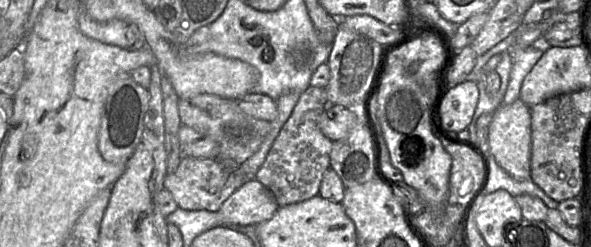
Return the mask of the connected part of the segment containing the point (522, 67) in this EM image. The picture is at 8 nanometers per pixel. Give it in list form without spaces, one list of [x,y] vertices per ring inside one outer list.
[[[533,46],[527,48],[510,47],[506,52],[511,58],[511,73],[502,105],[509,105],[520,98],[520,91],[527,74],[543,55]]]

